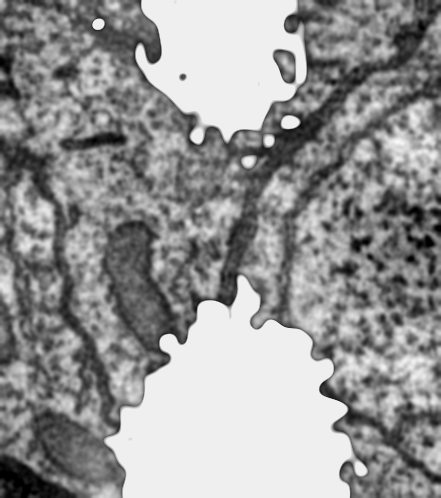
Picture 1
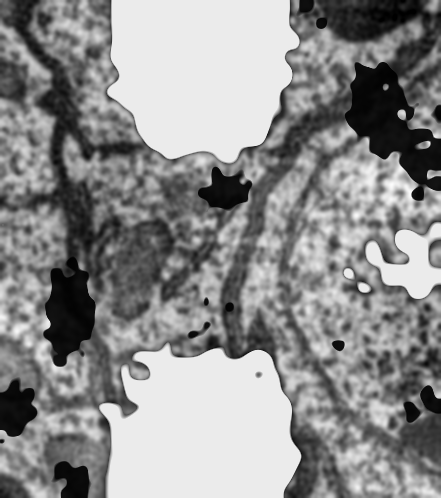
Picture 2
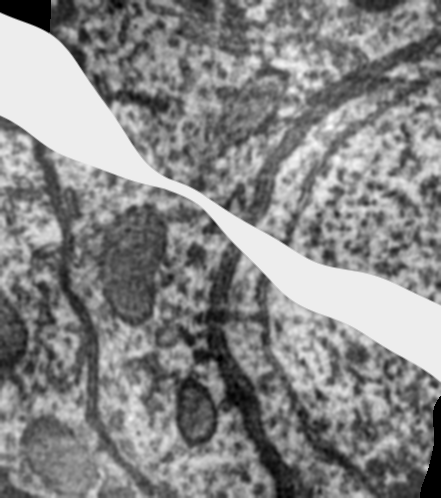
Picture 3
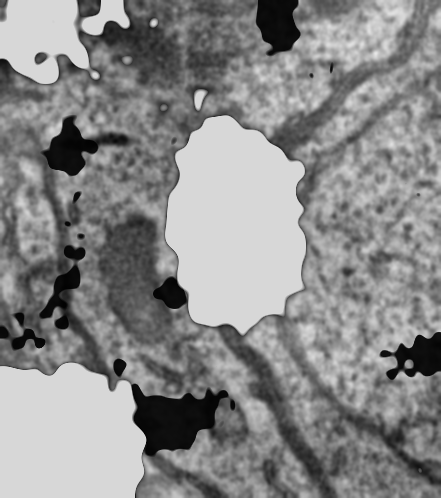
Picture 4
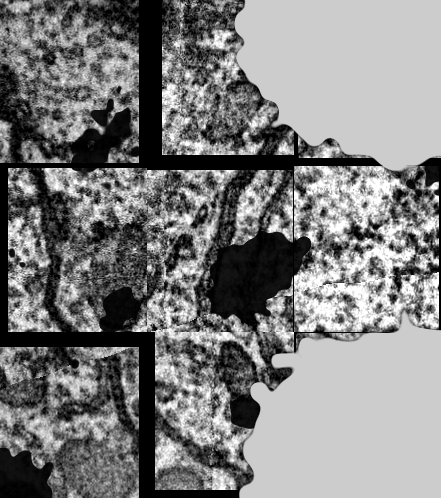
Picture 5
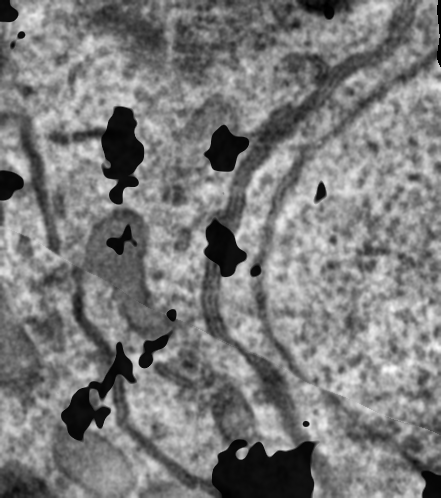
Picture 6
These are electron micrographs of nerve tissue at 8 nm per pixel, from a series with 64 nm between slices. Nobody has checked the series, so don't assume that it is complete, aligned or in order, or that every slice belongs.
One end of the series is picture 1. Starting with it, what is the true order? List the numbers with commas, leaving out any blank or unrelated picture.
1, 4, 6, 3, 5, 2

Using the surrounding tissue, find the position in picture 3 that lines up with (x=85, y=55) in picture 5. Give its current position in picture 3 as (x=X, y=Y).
(x=151, y=5)

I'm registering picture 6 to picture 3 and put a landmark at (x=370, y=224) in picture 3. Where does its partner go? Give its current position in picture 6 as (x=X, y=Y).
(x=339, y=239)

